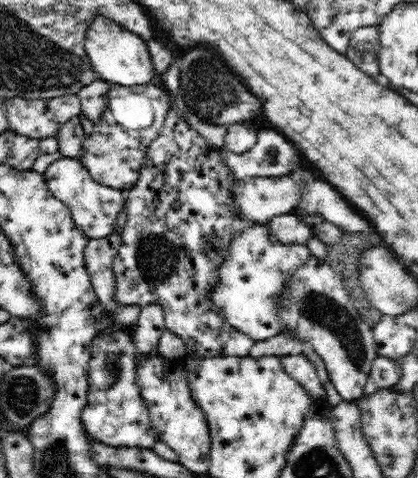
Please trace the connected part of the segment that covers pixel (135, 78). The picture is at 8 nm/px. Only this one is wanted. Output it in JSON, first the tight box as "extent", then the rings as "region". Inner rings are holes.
{"extent":[85,17,157,87],"region":[[[97,17],[88,27],[85,52],[90,58],[93,70],[110,84],[120,84],[124,87],[148,85],[154,81],[157,74],[146,42],[139,35],[118,26],[116,22],[106,20],[106,17]]]}

